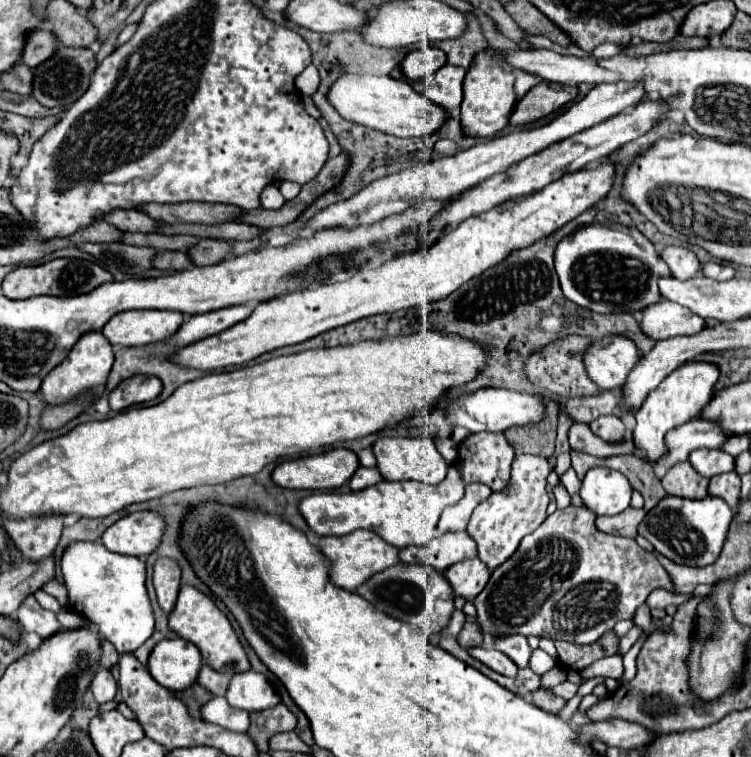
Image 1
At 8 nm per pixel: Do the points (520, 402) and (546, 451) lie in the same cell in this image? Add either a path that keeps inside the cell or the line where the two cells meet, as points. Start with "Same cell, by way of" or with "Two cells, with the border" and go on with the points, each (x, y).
Two cells, with the border (503, 432), (506, 432), (508, 429), (511, 429), (512, 427), (538, 424), (539, 422), (542, 422), (545, 419), (545, 403), (543, 400), (544, 396)

